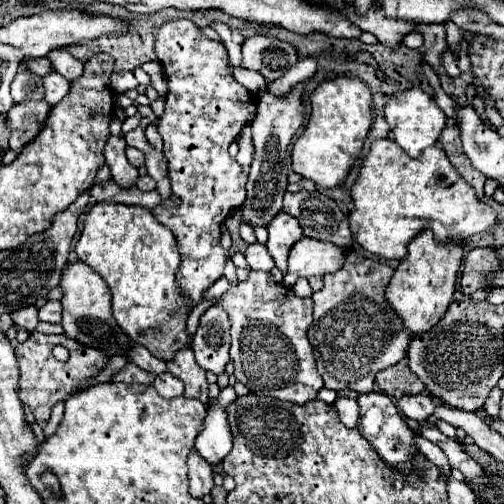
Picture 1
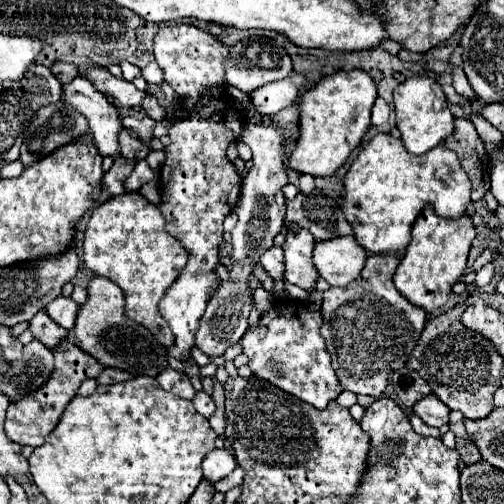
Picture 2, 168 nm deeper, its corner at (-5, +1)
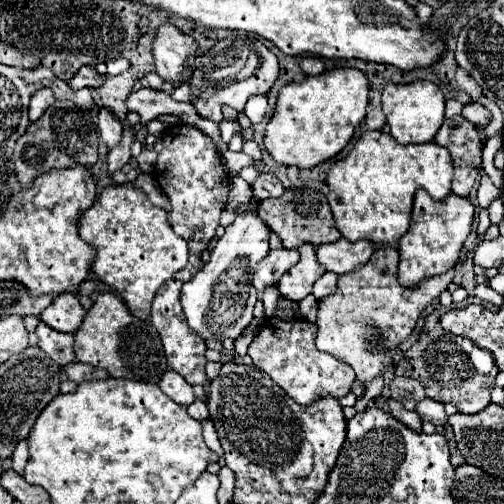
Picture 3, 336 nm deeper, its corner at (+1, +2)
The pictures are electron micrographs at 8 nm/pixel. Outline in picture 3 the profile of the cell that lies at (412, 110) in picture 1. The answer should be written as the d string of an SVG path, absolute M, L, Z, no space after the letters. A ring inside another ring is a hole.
M416 80L410 84L388 84L382 90L382 112L390 126L390 134L398 144L432 142L444 122L444 94L436 84L426 80Z

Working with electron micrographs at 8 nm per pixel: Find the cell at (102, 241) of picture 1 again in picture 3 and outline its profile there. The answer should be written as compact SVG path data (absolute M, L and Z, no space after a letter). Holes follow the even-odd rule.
M112 184L106 186L100 196L96 198L96 202L92 204L92 208L88 208L82 218L80 218L80 238L88 244L92 244L96 248L96 260L94 260L94 274L108 284L110 288L116 290L116 294L126 302L128 310L134 316L146 318L150 314L150 304L152 298L156 294L156 290L170 280L178 270L182 270L188 264L188 246L186 240L180 238L170 222L168 222L168 214L166 210L154 206L148 196L136 188L134 184Z

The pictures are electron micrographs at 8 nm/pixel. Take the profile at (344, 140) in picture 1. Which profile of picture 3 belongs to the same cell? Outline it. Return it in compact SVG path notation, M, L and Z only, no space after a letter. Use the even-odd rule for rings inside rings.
M332 68L318 76L306 76L302 82L286 84L266 126L266 150L278 164L298 168L314 168L334 158L366 116L368 94L368 78L354 68Z

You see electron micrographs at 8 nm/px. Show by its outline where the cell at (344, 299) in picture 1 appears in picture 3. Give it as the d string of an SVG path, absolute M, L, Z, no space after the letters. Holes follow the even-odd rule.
M396 248L376 250L360 270L338 276L336 294L322 298L318 304L316 348L352 366L356 378L364 384L370 384L392 366L400 352L398 346L412 334L422 310L438 298L454 278L454 268L450 268L450 272L422 280L418 288L406 288L398 282L398 262L400 256Z

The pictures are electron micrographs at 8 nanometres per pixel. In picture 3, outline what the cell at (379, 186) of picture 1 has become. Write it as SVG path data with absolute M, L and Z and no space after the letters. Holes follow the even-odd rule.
M364 132L350 154L330 168L326 178L330 188L328 204L336 228L348 240L368 238L372 242L394 242L410 226L414 192L424 188L434 200L444 200L452 192L452 174L450 154L436 142L402 146L388 132Z

